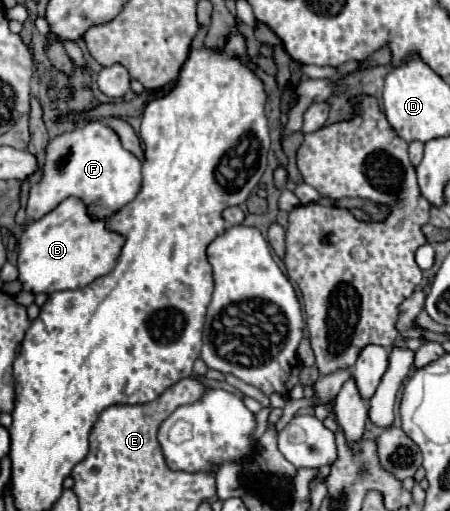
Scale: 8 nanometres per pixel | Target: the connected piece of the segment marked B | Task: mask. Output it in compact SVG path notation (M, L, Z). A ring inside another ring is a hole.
M64 200L56 210L52 210L44 220L32 222L20 242L18 242L18 280L26 292L32 294L52 294L58 290L78 290L88 286L92 280L108 274L112 264L116 264L116 252L120 252L120 236L112 236L112 232L104 232L104 220L88 220L88 212L80 200Z

